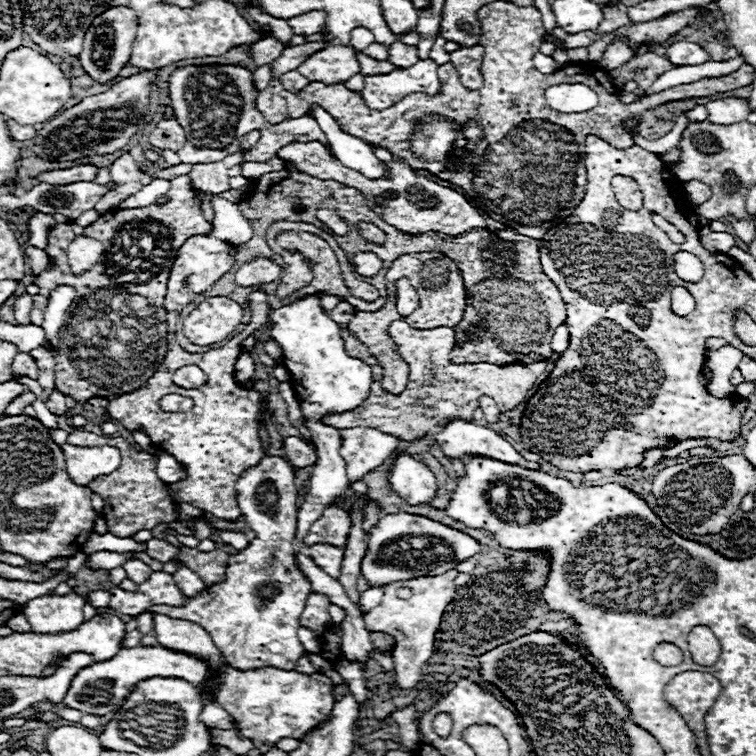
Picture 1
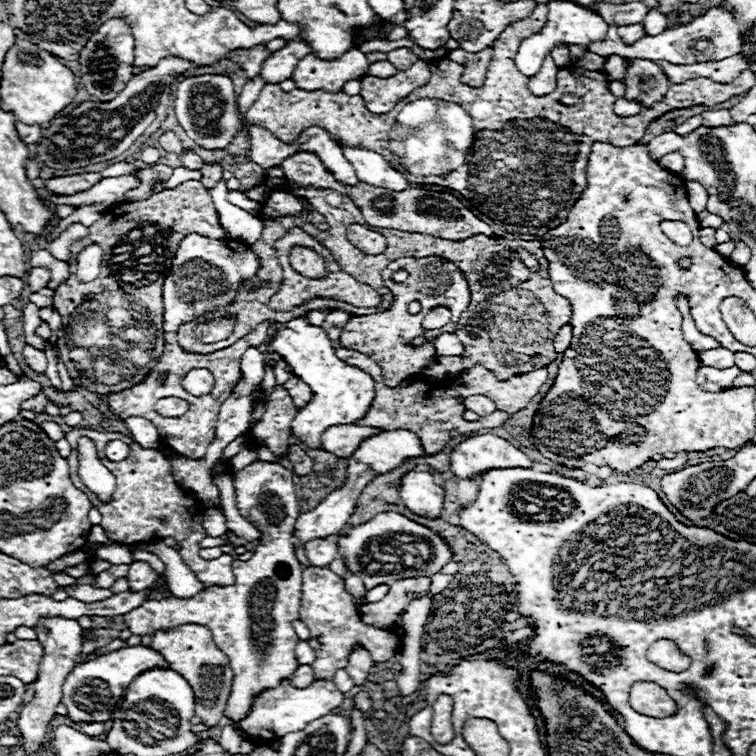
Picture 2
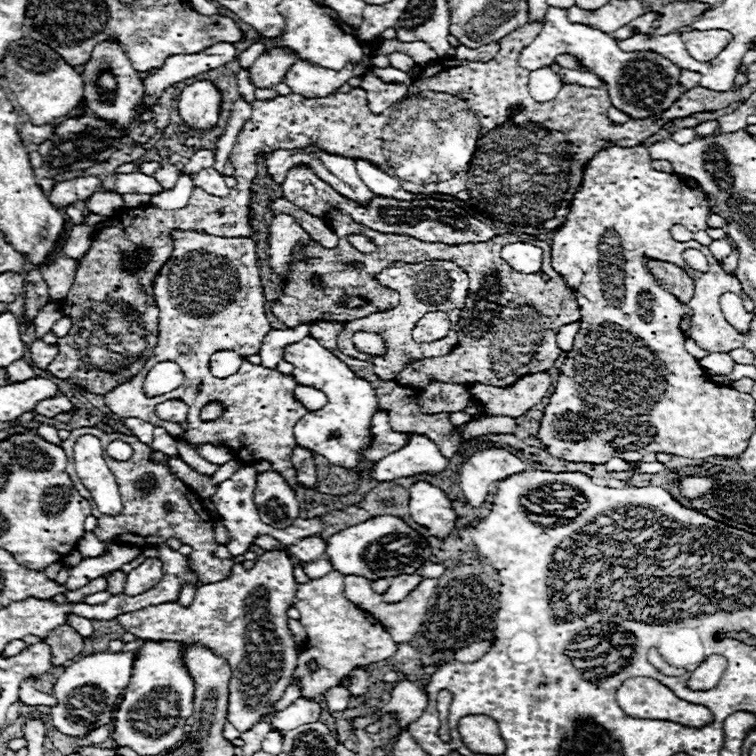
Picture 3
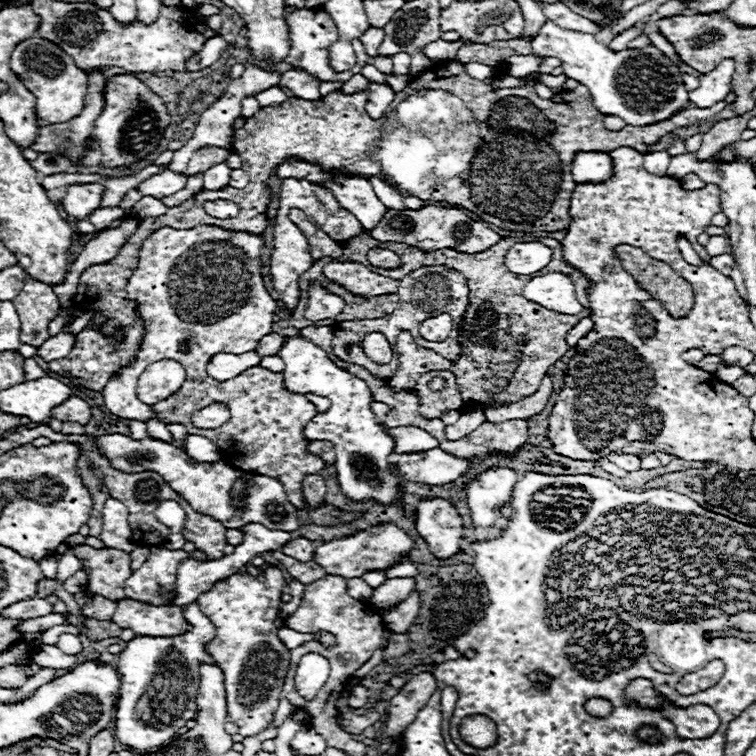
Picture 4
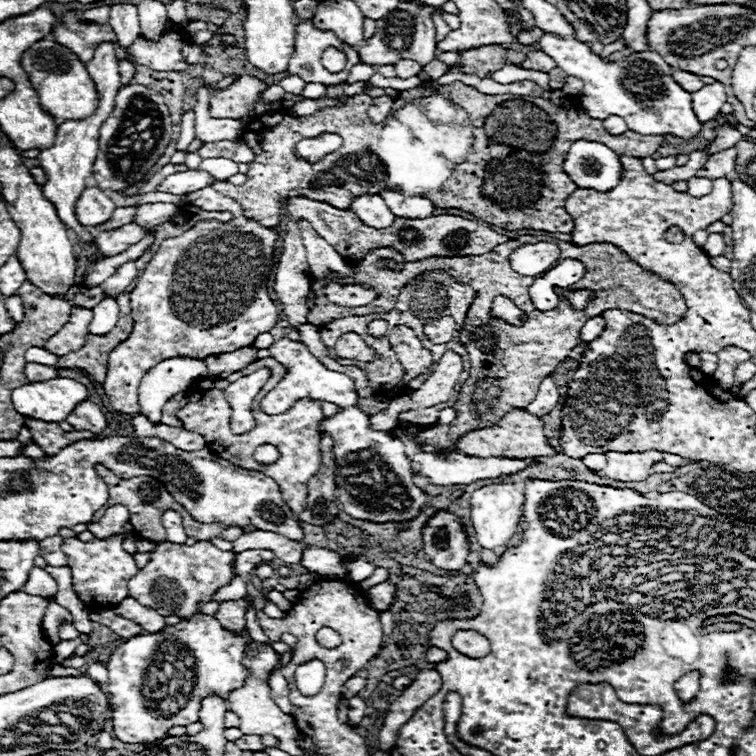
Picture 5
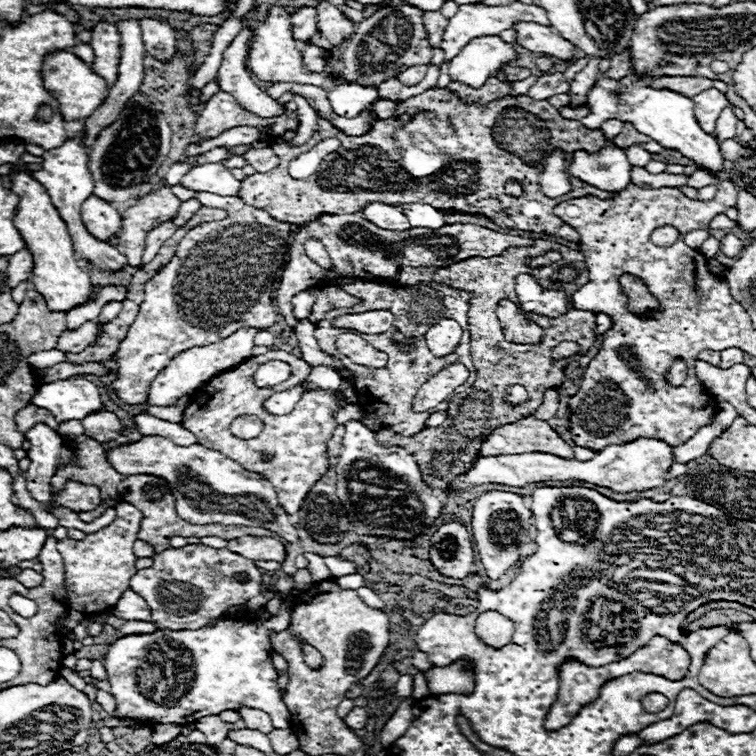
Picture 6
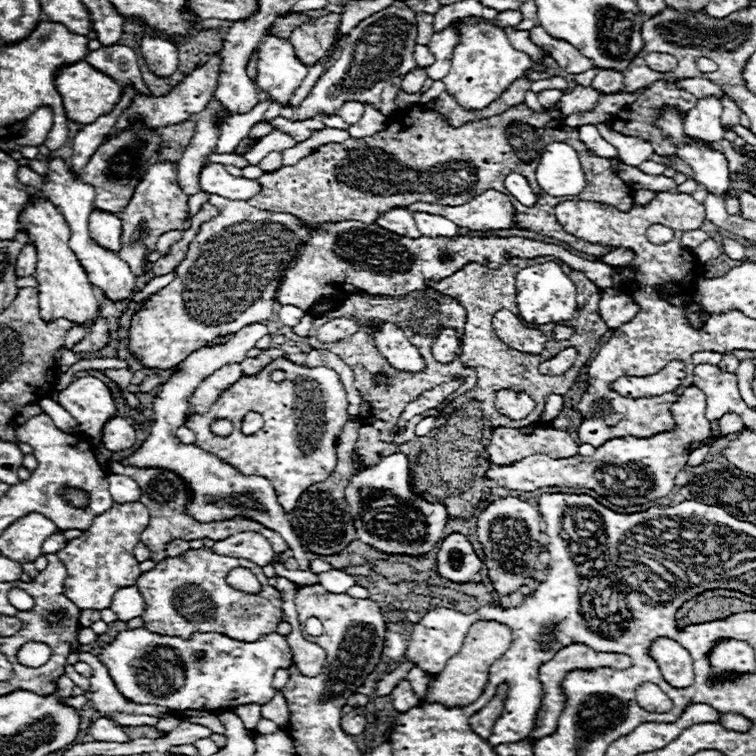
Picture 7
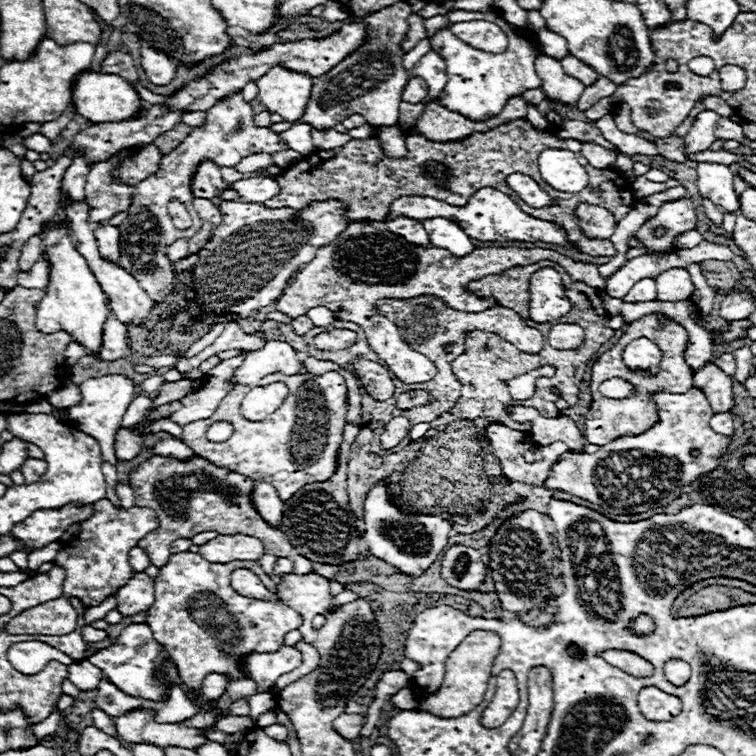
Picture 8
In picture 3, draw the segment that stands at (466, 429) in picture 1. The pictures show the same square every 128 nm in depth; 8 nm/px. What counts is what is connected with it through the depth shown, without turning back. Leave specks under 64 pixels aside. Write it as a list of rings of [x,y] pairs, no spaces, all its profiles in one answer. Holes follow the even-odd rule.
[[[482,448],[468,456],[460,468],[460,484],[472,506],[480,506],[486,488],[490,488],[496,480],[512,476],[514,472],[522,472],[528,466],[506,448]]]

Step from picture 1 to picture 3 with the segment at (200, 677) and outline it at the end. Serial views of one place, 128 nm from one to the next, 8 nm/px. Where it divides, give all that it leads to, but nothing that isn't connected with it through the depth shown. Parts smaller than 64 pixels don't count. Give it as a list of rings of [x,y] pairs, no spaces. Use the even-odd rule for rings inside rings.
[[[98,652],[68,666],[54,682],[54,696],[60,704],[50,710],[52,724],[68,736],[84,736],[94,728],[110,724],[116,700],[124,694],[120,688],[126,688],[130,682],[134,660],[136,652]]]

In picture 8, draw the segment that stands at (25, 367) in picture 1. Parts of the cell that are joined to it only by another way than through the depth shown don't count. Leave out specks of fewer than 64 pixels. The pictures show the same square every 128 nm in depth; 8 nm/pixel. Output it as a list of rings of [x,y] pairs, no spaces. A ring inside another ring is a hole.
[[[108,318],[102,330],[102,348],[96,356],[102,360],[118,360],[124,354],[128,354],[128,330],[120,320]]]

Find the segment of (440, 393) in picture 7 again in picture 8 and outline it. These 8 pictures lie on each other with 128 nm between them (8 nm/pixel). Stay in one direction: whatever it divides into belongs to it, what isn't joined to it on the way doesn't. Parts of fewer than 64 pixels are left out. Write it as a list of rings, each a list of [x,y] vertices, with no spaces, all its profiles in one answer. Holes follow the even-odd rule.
[[[403,416],[395,417],[386,424],[384,434],[380,436],[380,446],[382,446],[384,450],[390,450],[392,446],[400,444],[400,440],[404,440],[408,432],[410,432],[408,418]]]

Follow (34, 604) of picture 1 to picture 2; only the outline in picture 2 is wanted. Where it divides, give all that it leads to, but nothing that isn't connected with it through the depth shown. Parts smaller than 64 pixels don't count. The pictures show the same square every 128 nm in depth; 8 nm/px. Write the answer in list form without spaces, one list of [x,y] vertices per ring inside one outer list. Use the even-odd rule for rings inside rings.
[[[52,616],[52,618],[40,618],[38,624],[34,626],[38,640],[44,646],[44,658],[40,664],[40,672],[38,678],[34,680],[34,700],[28,702],[22,710],[20,710],[20,718],[18,728],[22,732],[24,738],[24,748],[30,754],[38,754],[38,746],[44,740],[48,722],[54,718],[56,714],[56,706],[62,702],[62,684],[66,680],[66,676],[72,672],[72,668],[76,666],[76,656],[82,652],[82,628],[78,624],[78,620],[70,620],[70,618],[62,618],[62,616]]]

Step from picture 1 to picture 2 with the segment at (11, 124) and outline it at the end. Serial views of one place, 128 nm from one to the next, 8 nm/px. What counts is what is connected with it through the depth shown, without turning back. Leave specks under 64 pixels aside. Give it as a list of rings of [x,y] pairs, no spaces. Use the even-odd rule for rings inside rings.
[[[16,120],[16,132],[18,132],[20,140],[26,142],[26,144],[34,144],[42,136],[42,128],[40,126],[28,126],[28,124],[22,124],[20,120]]]

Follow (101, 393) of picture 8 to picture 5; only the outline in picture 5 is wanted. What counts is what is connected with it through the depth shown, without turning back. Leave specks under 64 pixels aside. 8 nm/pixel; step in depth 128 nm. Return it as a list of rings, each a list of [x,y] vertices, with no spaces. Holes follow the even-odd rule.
[[[70,378],[30,382],[12,390],[14,410],[22,416],[36,418],[42,422],[66,420],[74,406],[86,398],[86,386]]]

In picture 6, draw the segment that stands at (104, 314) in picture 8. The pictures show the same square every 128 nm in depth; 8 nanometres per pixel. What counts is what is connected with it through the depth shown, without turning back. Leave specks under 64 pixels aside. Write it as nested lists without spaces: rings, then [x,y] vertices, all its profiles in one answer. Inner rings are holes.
[[[12,170],[12,192],[20,196],[14,224],[26,244],[26,250],[34,256],[34,268],[32,268],[32,284],[36,292],[40,292],[48,304],[50,310],[70,310],[78,304],[88,302],[92,292],[90,274],[84,272],[82,266],[78,266],[78,260],[74,258],[74,246],[68,234],[68,228],[64,220],[60,218],[58,210],[54,208],[50,196],[46,190],[24,170]]]

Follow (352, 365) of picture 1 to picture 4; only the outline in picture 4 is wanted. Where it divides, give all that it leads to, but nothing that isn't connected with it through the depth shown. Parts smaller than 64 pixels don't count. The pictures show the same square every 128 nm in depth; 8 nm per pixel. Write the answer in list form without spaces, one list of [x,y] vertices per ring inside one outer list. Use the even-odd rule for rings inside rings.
[[[298,336],[290,338],[278,356],[286,364],[286,370],[282,374],[284,374],[284,384],[290,392],[300,392],[300,394],[312,392],[318,396],[326,396],[332,402],[330,410],[312,418],[312,422],[306,424],[302,434],[310,442],[328,440],[334,444],[334,452],[336,452],[334,466],[338,470],[338,484],[344,490],[344,494],[352,500],[378,500],[382,504],[390,504],[396,498],[400,498],[398,484],[402,480],[396,478],[392,470],[388,470],[388,462],[386,462],[386,456],[392,454],[394,440],[384,432],[384,428],[376,422],[374,412],[370,410],[374,398],[366,382],[338,368],[322,348]]]

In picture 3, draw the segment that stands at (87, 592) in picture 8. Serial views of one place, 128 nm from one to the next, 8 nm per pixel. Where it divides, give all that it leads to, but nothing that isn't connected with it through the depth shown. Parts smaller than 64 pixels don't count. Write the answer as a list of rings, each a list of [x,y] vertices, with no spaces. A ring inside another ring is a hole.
[[[116,570],[116,572],[110,572],[108,574],[108,592],[112,594],[122,594],[124,592],[124,582],[126,582],[126,574]]]

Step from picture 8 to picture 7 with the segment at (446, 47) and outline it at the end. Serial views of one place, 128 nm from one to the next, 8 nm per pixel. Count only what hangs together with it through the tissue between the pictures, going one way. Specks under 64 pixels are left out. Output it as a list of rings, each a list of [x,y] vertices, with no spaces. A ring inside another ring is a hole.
[[[466,24],[462,28],[462,40],[458,48],[454,48],[452,70],[444,78],[446,90],[464,106],[464,108],[484,108],[502,90],[516,78],[526,76],[526,70],[532,68],[532,60],[528,54],[516,50],[506,34],[494,24]]]

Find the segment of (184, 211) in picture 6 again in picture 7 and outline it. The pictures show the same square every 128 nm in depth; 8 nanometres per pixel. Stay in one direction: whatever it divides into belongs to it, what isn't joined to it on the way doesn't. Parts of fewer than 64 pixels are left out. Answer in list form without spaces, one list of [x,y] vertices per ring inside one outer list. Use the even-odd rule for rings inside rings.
[[[199,192],[198,194],[188,197],[188,211],[189,214],[194,216],[198,210],[201,208],[202,204],[207,202],[209,194],[206,192]]]

